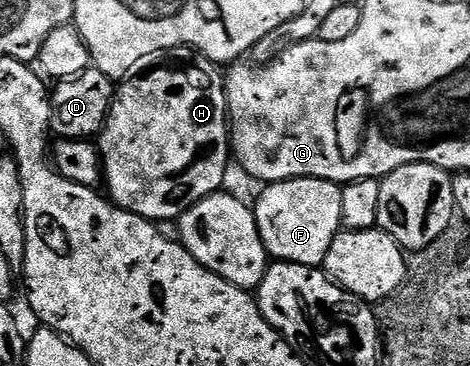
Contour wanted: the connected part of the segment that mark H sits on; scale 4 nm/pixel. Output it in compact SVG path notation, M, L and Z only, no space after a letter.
M196 54L191 58L195 59L189 60L188 63L179 63L176 67L155 67L152 71L145 72L144 75L135 73L126 81L120 82L115 97L111 101L111 112L107 114L107 121L103 124L103 130L97 136L99 158L103 160L103 178L105 188L107 187L108 191L106 194L116 207L122 211L132 211L143 219L152 221L160 219L178 220L179 216L184 215L190 207L197 205L197 201L216 194L223 186L222 178L225 177L225 169L233 155L229 142L229 116L224 72L203 55Z

